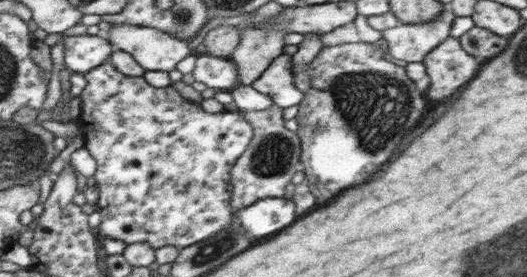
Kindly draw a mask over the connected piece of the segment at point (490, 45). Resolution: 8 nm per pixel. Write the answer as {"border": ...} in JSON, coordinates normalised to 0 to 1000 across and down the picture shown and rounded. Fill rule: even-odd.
{"border":[[[903,90],[888,105],[869,144],[873,173],[884,195],[899,202],[903,224],[913,224],[915,231],[949,195],[960,173],[964,152],[964,137],[943,130],[930,108]]]}

